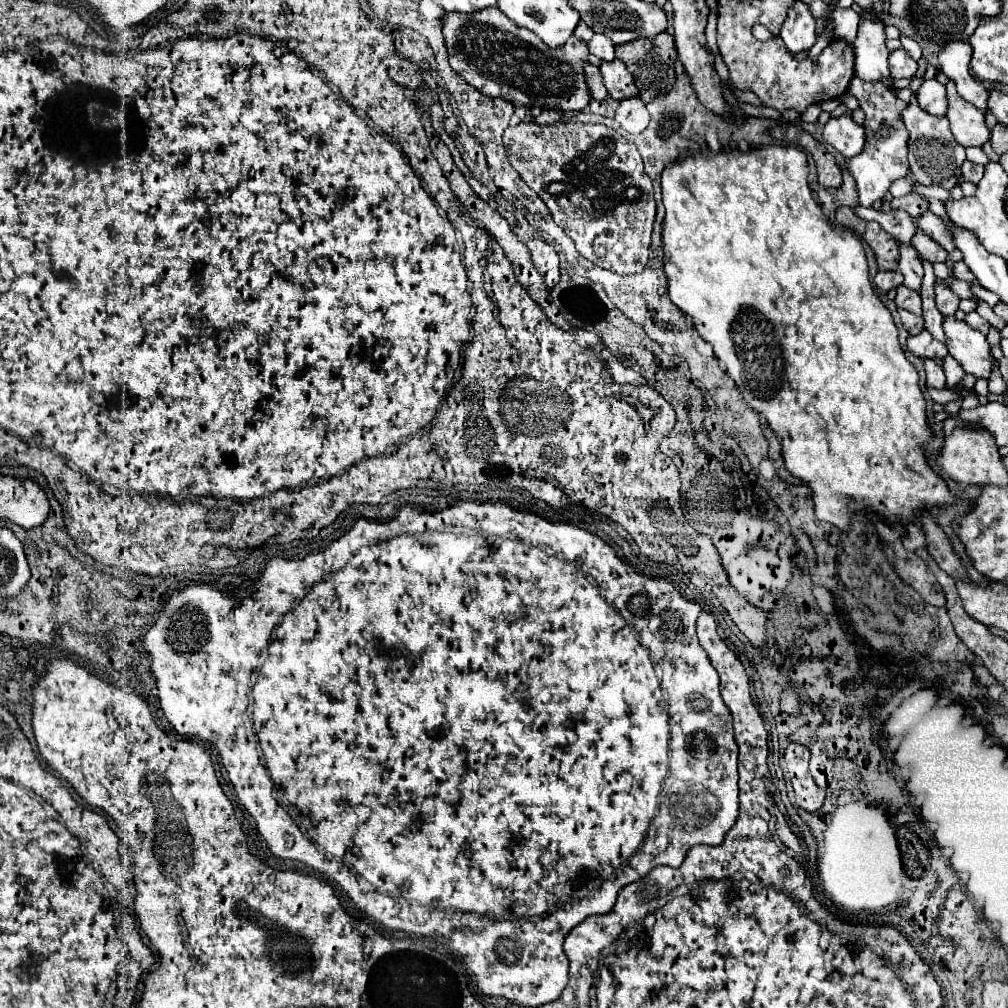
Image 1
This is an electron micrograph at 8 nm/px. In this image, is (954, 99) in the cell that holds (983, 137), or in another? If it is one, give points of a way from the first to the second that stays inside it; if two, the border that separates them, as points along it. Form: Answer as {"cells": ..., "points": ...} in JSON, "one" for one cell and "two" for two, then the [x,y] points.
{"cells":"one","points":[[975,131]]}

